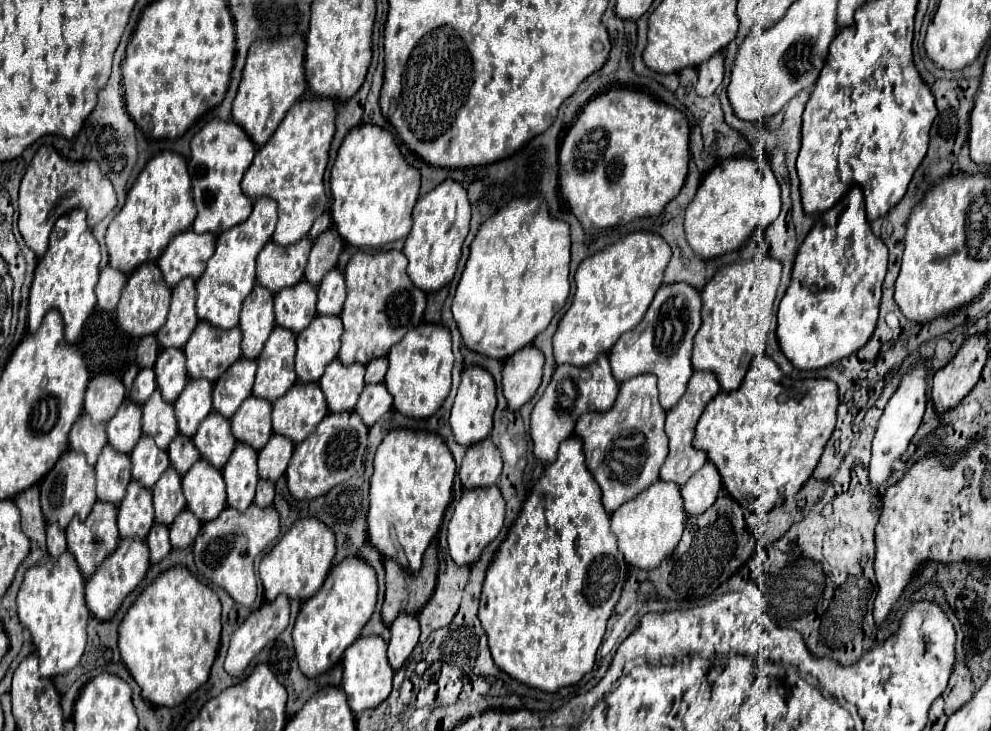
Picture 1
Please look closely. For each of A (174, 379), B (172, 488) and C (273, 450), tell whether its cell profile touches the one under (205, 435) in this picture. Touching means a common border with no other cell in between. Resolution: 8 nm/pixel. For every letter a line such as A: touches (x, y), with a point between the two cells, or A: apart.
A: apart
B: apart
C: apart

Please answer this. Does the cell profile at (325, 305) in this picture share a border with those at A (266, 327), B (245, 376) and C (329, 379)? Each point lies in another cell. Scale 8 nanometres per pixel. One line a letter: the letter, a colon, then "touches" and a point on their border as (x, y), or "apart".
A: apart
B: apart
C: apart

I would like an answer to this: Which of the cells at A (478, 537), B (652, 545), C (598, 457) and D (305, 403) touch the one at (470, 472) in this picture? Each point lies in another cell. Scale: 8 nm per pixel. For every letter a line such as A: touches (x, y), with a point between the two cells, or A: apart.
A: touches (481, 487)
B: apart
C: apart
D: apart

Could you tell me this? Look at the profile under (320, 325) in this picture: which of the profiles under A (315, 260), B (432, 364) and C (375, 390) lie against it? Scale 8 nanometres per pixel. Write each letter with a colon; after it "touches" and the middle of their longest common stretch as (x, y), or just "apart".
A: apart
B: apart
C: apart

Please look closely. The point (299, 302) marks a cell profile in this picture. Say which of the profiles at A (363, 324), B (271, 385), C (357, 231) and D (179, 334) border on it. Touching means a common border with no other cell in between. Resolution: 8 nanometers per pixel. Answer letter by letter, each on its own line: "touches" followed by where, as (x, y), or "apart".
A: apart
B: touches (286, 328)
C: apart
D: apart

